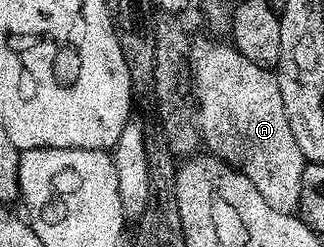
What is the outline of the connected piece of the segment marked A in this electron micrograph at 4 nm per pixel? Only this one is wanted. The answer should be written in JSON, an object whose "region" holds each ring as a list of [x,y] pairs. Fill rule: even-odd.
{"region":[[[194,38],[189,45],[189,69],[193,76],[193,94],[197,100],[197,126],[201,129],[201,142],[208,154],[228,163],[259,193],[271,209],[288,215],[296,212],[299,205],[299,185],[303,185],[305,158],[295,145],[291,125],[287,125],[287,113],[283,113],[283,97],[279,93],[279,81],[270,68],[260,67],[228,42],[216,43],[213,39]]]}

